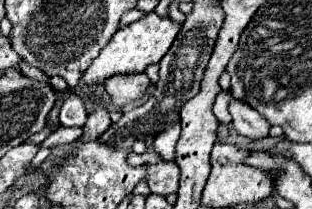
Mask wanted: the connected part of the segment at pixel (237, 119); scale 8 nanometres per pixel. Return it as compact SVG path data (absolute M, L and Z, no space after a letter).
M231 95L231 103L229 103L229 113L233 117L233 127L249 139L265 137L269 127L271 127L267 123L267 119L263 119L257 111L253 111L253 107L233 99L233 95Z

